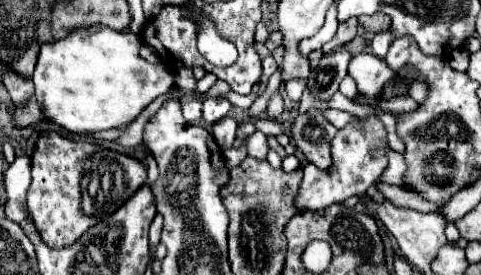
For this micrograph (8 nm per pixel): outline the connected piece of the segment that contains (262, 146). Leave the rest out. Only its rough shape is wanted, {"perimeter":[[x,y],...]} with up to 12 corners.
{"perimeter":[[255,131],[247,139],[247,153],[253,159],[267,159],[267,137]]}

